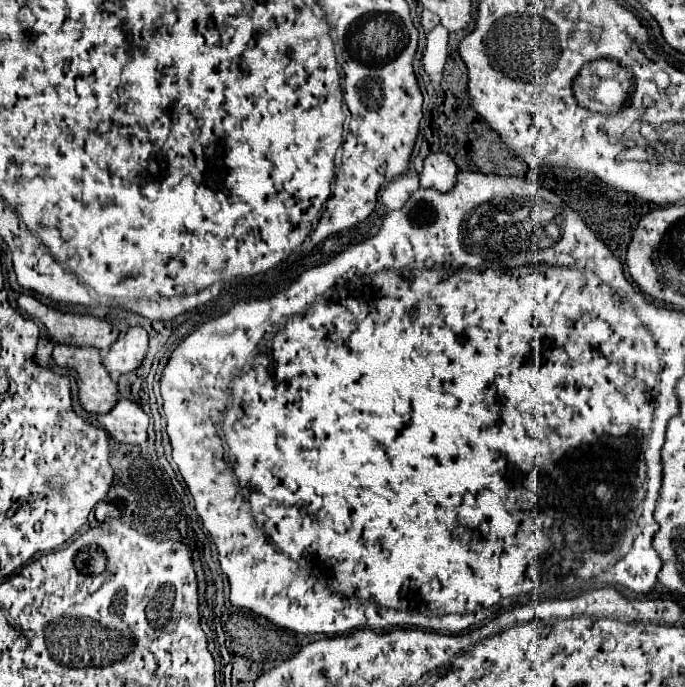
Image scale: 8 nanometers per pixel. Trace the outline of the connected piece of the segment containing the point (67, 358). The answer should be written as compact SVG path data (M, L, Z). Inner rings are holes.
M56 345L52 359L78 375L78 399L88 413L106 413L118 401L118 387L106 373L98 349Z

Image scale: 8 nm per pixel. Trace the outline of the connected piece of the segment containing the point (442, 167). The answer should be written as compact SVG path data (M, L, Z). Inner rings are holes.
M432 153L424 159L424 169L420 175L420 187L436 189L446 193L456 185L458 167L446 153Z

